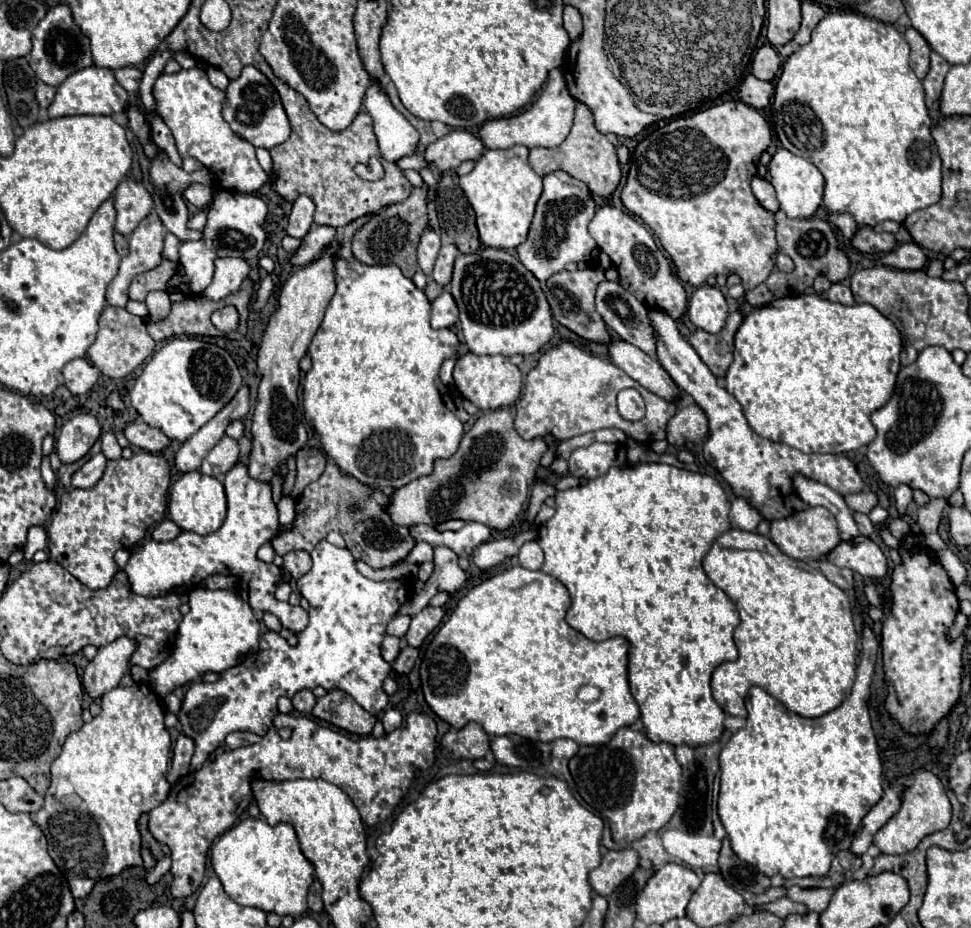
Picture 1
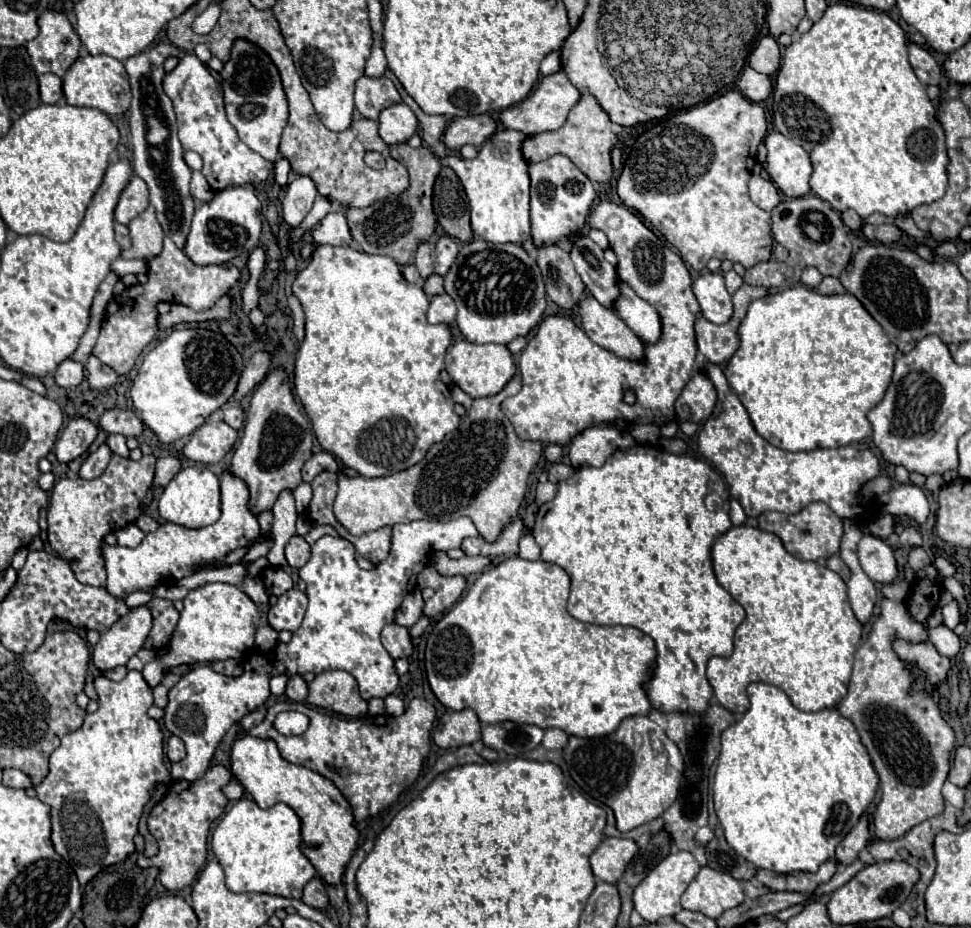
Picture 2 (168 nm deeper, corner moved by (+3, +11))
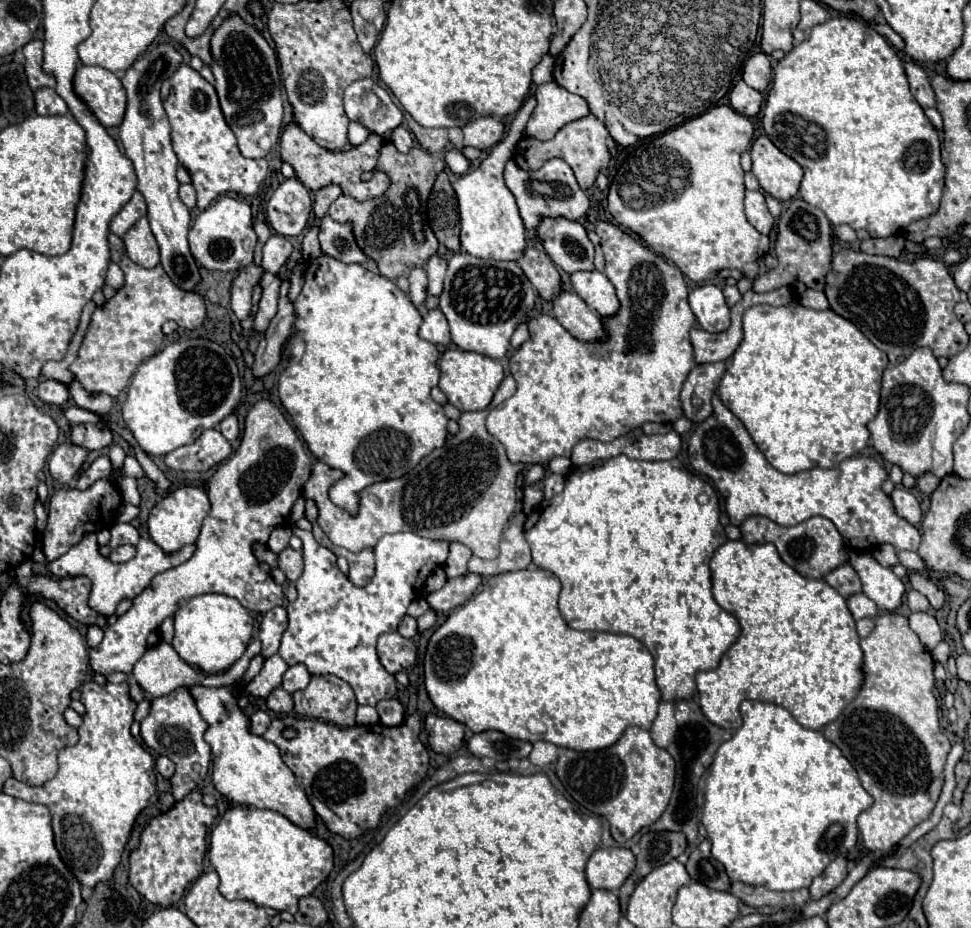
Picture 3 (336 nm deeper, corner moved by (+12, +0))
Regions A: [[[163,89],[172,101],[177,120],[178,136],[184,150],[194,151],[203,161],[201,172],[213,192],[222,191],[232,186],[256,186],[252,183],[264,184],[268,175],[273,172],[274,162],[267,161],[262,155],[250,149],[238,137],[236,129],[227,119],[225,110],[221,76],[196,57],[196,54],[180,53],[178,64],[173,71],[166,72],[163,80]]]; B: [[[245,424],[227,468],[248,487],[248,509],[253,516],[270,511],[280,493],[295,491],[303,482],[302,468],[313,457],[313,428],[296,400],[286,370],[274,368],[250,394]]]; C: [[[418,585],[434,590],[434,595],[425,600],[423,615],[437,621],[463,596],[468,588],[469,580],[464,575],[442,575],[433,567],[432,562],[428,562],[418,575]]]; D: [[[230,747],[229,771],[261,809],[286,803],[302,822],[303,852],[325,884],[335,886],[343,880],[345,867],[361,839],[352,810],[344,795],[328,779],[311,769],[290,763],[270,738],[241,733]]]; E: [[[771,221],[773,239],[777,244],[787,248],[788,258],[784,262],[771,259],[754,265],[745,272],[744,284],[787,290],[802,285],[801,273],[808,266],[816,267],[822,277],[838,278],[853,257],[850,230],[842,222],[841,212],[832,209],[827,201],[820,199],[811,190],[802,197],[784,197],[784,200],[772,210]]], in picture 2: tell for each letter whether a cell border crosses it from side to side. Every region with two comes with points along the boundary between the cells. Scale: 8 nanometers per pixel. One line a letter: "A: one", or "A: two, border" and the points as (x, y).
A: one
B: one
C: one
D: one
E: one

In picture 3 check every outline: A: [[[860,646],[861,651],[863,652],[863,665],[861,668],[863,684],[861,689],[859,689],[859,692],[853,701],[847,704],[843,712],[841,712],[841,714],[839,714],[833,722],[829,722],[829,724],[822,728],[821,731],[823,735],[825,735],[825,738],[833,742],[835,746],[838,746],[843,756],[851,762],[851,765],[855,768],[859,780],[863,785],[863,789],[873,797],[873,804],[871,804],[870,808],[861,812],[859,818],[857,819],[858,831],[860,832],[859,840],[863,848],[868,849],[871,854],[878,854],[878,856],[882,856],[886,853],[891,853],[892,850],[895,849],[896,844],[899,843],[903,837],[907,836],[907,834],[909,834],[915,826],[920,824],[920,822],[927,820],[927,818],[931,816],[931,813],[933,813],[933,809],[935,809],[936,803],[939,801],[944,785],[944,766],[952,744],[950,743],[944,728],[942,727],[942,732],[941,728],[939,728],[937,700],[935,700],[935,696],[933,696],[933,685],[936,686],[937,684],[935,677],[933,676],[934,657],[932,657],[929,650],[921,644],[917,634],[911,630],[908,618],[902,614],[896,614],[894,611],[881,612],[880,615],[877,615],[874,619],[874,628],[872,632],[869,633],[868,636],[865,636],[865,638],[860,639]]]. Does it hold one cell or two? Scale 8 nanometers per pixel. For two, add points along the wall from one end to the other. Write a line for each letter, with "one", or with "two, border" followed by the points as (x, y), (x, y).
A: one

